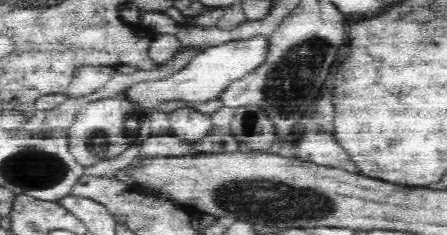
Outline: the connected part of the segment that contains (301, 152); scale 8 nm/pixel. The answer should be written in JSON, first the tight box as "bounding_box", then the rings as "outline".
{"bounding_box":[267,132,363,174],"outline":[[[304,132],[297,144],[291,146],[290,142],[276,142],[267,148],[271,154],[279,154],[285,158],[294,158],[304,162],[313,162],[318,166],[331,166],[331,168],[343,168],[355,174],[363,174],[361,168],[353,162],[347,150],[343,150],[337,140],[329,134],[315,134]]]}

